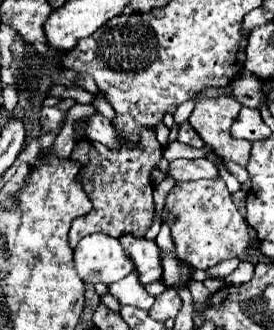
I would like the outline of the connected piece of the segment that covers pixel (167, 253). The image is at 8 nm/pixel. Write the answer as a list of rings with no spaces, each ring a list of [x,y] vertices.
[[[167,223],[161,225],[161,231],[159,231],[155,243],[161,249],[161,261],[163,261],[161,281],[163,281],[163,285],[165,287],[173,287],[173,289],[187,287],[189,281],[193,281],[193,269],[189,269],[177,257],[177,251],[175,251],[175,245],[173,245],[173,239],[171,239],[171,231],[169,231]]]

